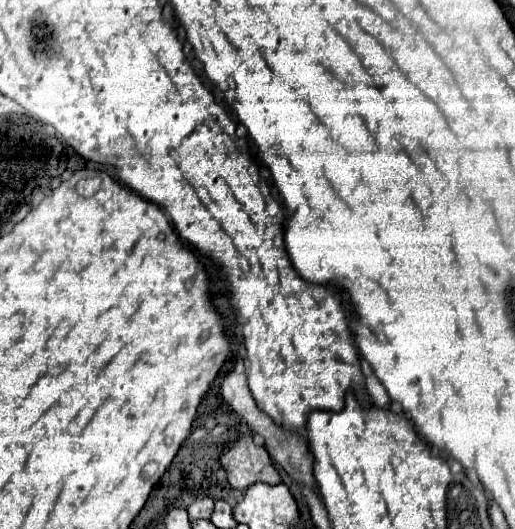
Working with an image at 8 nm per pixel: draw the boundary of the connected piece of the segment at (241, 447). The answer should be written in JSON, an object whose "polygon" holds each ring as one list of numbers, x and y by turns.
{"polygon":[[239,436,235,442,227,444,219,454,219,462,227,472,231,488,241,492,253,482,281,482,271,456,263,446,255,446,253,436]]}

